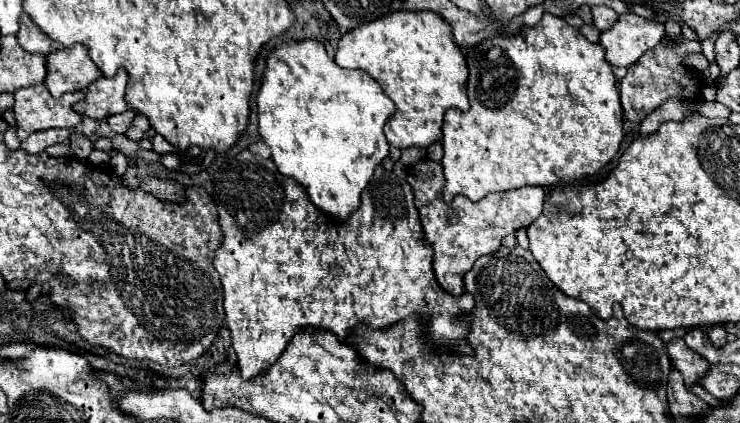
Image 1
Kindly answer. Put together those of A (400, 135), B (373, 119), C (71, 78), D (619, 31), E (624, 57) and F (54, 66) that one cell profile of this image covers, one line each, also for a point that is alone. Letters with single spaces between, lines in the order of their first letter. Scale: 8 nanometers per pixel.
A
B
C F
D E

